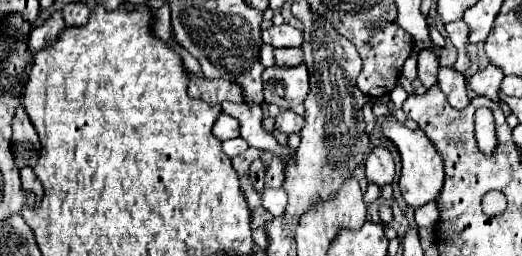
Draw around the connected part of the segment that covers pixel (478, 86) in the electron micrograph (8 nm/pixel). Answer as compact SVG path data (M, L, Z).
M487 66L485 70L479 70L475 72L471 78L469 78L469 86L475 94L481 94L481 96L487 96L491 98L493 102L499 102L499 86L501 86L501 80L503 80L503 74L501 70L497 70L495 66Z

